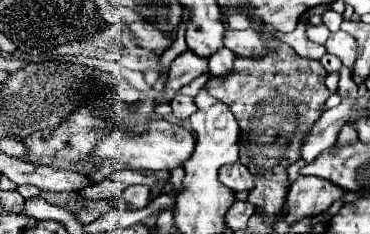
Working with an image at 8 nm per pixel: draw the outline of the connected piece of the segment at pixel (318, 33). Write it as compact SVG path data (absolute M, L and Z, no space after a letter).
M308 24L306 34L308 34L308 38L310 38L312 42L316 42L316 44L326 44L326 40L328 40L328 36L330 36L330 30L328 30L324 24L320 24L320 26L310 26L310 24Z

